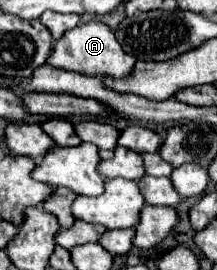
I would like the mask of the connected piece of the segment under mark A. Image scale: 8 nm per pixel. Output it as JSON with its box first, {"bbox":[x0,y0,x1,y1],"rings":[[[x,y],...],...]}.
{"bbox":[47,21,137,79],"rings":[[[89,21],[85,25],[79,25],[75,29],[67,31],[65,37],[55,41],[55,49],[53,49],[51,57],[47,59],[47,63],[57,69],[75,71],[75,73],[99,77],[99,79],[127,79],[135,69],[135,61],[137,61],[135,57],[127,55],[121,49],[121,45],[115,39],[115,35],[111,33],[111,29],[101,21]]]}

